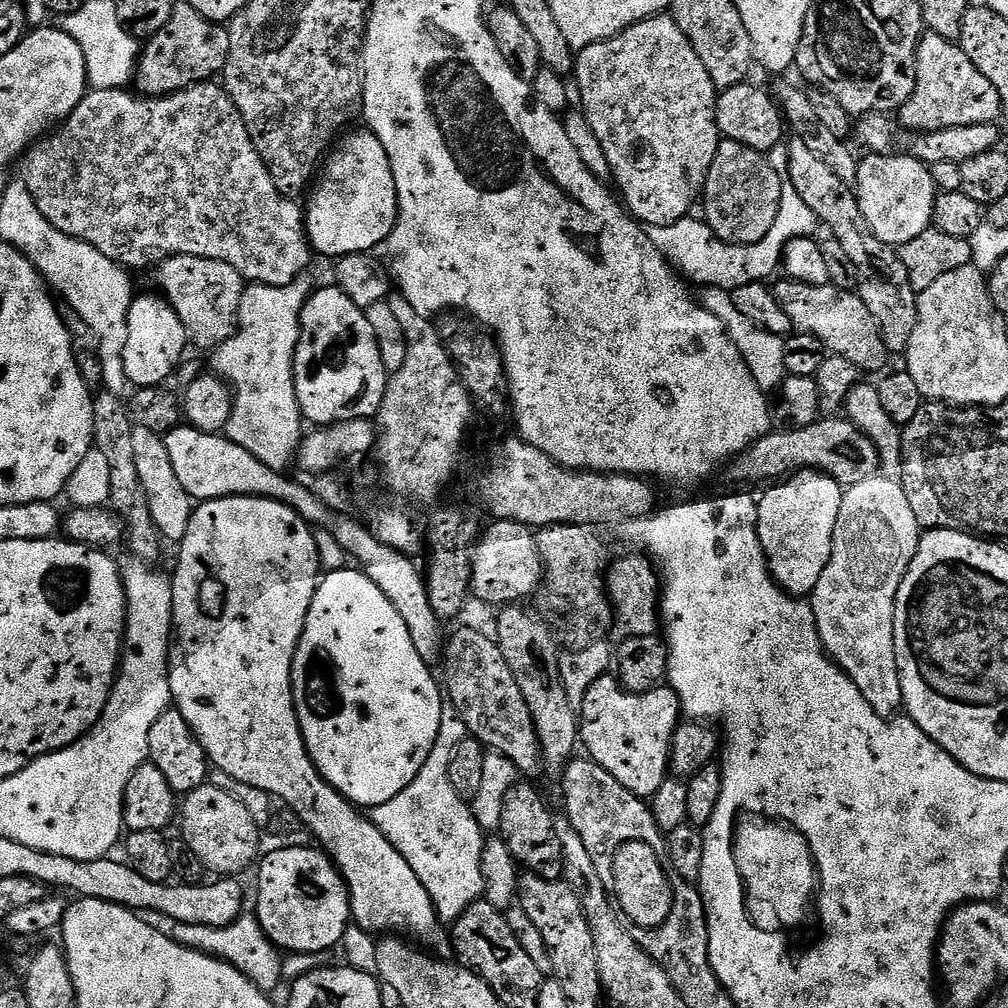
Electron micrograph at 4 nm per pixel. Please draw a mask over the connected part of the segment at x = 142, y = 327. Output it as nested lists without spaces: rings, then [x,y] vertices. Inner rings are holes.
[[[137,295],[128,311],[128,337],[124,351],[124,369],[128,375],[129,385],[135,386],[137,389],[155,388],[168,382],[164,380],[170,379],[171,376],[173,379],[174,373],[185,359],[184,347],[189,347],[190,344],[188,332],[182,326],[182,318],[178,318],[178,314],[167,300],[159,295],[156,296]]]

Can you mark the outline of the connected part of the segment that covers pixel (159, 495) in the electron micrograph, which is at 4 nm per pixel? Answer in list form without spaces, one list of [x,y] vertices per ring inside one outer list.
[[[139,426],[134,427],[134,463],[138,468],[138,478],[141,479],[142,490],[148,499],[153,524],[159,535],[165,541],[179,542],[186,534],[192,518],[194,501],[182,488],[170,462],[169,451],[164,445],[165,437],[154,430],[146,430]]]

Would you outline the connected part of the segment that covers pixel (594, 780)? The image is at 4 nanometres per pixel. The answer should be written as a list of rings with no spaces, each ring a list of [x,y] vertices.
[[[576,758],[563,769],[564,781],[560,788],[564,791],[564,808],[566,819],[578,830],[578,838],[586,846],[590,858],[594,858],[594,866],[598,869],[598,878],[602,878],[602,886],[610,884],[610,875],[614,876],[614,854],[618,846],[626,840],[644,840],[648,844],[666,842],[665,833],[657,828],[652,817],[651,807],[641,797],[635,796],[618,778],[611,776],[602,766],[598,766],[591,758]]]

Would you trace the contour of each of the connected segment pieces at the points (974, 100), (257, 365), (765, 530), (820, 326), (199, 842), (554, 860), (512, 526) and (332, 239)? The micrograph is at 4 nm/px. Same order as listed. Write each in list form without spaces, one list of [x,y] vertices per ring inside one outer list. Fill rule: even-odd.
[[[925,31],[916,51],[914,94],[899,108],[899,123],[913,128],[913,133],[923,134],[958,126],[996,124],[1000,115],[998,90],[994,90],[994,86],[990,86],[990,78],[986,78],[970,58],[966,58],[959,43],[942,38],[942,34]]]
[[[307,275],[299,276],[292,284],[275,288],[269,284],[245,287],[240,303],[238,327],[230,339],[211,353],[211,371],[232,390],[232,413],[228,419],[226,436],[242,449],[258,458],[259,462],[283,473],[293,467],[300,441],[306,432],[306,421],[300,414],[300,403],[294,386],[294,358],[300,341],[300,311],[314,291]]]
[[[796,474],[787,482],[776,482],[769,488],[772,489],[764,497],[762,495],[759,497],[756,506],[758,514],[756,529],[762,542],[764,557],[768,559],[768,570],[773,580],[789,596],[804,598],[818,586],[818,578],[822,578],[822,570],[826,570],[826,562],[830,562],[834,526],[838,522],[838,510],[842,506],[844,488],[838,481],[823,474]]]
[[[780,278],[774,284],[774,291],[778,306],[786,310],[786,318],[790,318],[797,333],[818,338],[831,355],[854,362],[861,373],[885,371],[884,363],[890,359],[889,350],[882,342],[874,318],[870,318],[870,310],[866,310],[866,302],[862,302],[855,291],[843,292],[831,283],[821,288],[812,288],[808,284],[797,284],[787,278]]]
[[[206,782],[198,790],[187,793],[182,800],[182,811],[178,816],[179,823],[184,823],[182,838],[187,842],[190,851],[197,860],[212,874],[228,878],[240,874],[257,859],[256,851],[260,848],[261,829],[256,827],[254,818],[246,811],[246,806],[238,802],[226,790],[222,790],[215,782]]]
[[[518,782],[508,791],[502,802],[502,822],[498,832],[506,842],[512,857],[516,859],[521,869],[527,870],[531,875],[541,876],[543,880],[561,879],[564,870],[562,846],[558,842],[554,815],[548,809],[546,801],[540,797],[540,792],[528,782]]]
[[[492,520],[489,525],[477,539],[476,550],[472,554],[471,595],[475,599],[477,596],[484,604],[496,604],[495,606],[507,606],[513,602],[523,601],[523,596],[533,597],[544,583],[544,564],[540,561],[533,529],[527,524],[519,524],[513,520]]]
[[[371,130],[363,131],[345,135],[331,149],[311,189],[312,197],[311,192],[307,197],[306,227],[313,253],[320,255],[321,252],[331,258],[368,254],[392,235],[396,224],[396,187],[390,158],[386,158],[386,150],[375,134]]]

